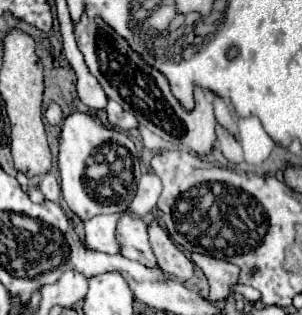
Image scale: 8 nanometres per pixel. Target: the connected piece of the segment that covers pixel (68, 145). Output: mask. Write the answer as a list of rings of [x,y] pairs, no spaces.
[[[74,111],[70,113],[68,117],[62,119],[62,131],[58,135],[58,143],[60,143],[60,151],[58,151],[58,169],[60,169],[60,185],[62,185],[62,197],[66,201],[66,205],[70,207],[70,211],[74,215],[78,215],[78,219],[82,221],[88,221],[90,217],[94,215],[100,215],[100,213],[116,213],[116,211],[124,211],[130,203],[130,197],[126,195],[112,195],[112,203],[108,199],[108,203],[104,201],[98,201],[94,197],[90,197],[84,189],[84,171],[86,171],[86,159],[90,155],[94,155],[96,147],[100,147],[102,143],[110,141],[110,139],[116,139],[116,133],[122,133],[122,131],[116,131],[116,129],[110,129],[106,127],[98,113],[92,113],[92,111]]]

